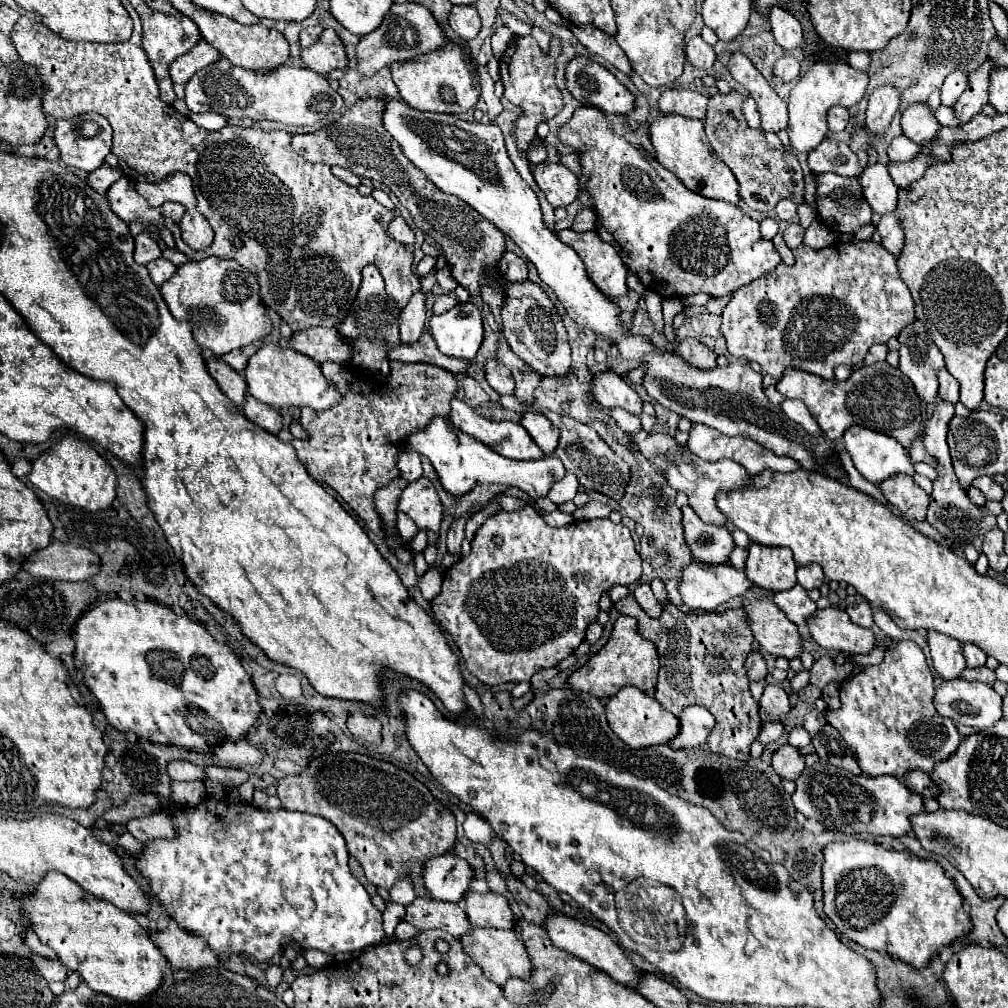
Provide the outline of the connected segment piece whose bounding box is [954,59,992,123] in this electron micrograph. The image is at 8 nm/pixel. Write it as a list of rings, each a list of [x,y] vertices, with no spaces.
[[[986,59],[976,71],[968,75],[968,87],[960,95],[960,99],[954,105],[956,119],[962,123],[968,123],[972,115],[980,113],[982,107],[988,103],[988,75],[990,75],[990,61]]]

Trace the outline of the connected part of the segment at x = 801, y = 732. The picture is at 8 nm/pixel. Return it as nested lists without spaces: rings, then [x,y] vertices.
[[[792,727],[790,731],[788,731],[788,743],[790,745],[794,745],[796,749],[800,749],[800,747],[806,747],[808,743],[810,743],[810,733],[804,729],[804,727]]]

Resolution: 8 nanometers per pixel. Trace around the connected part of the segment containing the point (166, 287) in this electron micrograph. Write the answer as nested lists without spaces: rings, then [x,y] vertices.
[[[208,257],[204,261],[188,261],[160,287],[170,313],[178,321],[192,325],[194,339],[200,347],[214,355],[224,355],[232,349],[252,345],[272,331],[272,321],[266,317],[266,307],[258,295],[258,279],[244,271],[236,261],[220,261]]]

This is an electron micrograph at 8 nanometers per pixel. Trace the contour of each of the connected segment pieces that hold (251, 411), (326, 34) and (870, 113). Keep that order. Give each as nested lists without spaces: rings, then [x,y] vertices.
[[[246,395],[246,401],[242,405],[242,413],[256,425],[260,425],[262,429],[270,431],[270,433],[278,433],[282,429],[282,417],[276,409],[272,409],[270,405],[264,405],[260,401],[256,401],[252,395]]]
[[[324,29],[312,47],[300,51],[300,57],[304,67],[322,75],[328,75],[332,69],[346,69],[348,65],[344,45],[334,29]]]
[[[884,85],[872,91],[866,109],[866,125],[870,139],[876,139],[886,131],[898,107],[900,107],[900,91],[894,89],[892,85]]]

